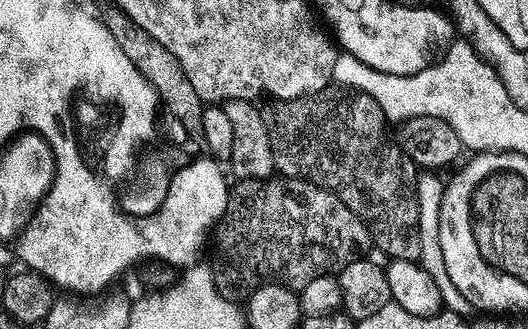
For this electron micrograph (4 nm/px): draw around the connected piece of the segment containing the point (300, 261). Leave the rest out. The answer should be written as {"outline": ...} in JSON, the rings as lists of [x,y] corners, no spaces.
{"outline":[[[273,175],[266,181],[236,181],[231,186],[228,202],[226,203],[226,211],[221,215],[220,220],[216,222],[214,241],[215,237],[216,258],[210,261],[212,278],[220,294],[227,301],[235,302],[247,299],[255,289],[263,285],[284,285],[293,291],[302,290],[306,287],[306,283],[314,283],[314,279],[339,274],[340,270],[344,269],[350,263],[361,260],[367,254],[364,253],[367,249],[371,250],[373,248],[372,234],[369,233],[367,225],[365,225],[362,218],[354,215],[354,211],[350,211],[350,207],[346,207],[346,203],[342,203],[342,199],[338,199],[338,195],[334,195],[330,190],[318,187],[309,181],[283,175]]]}

